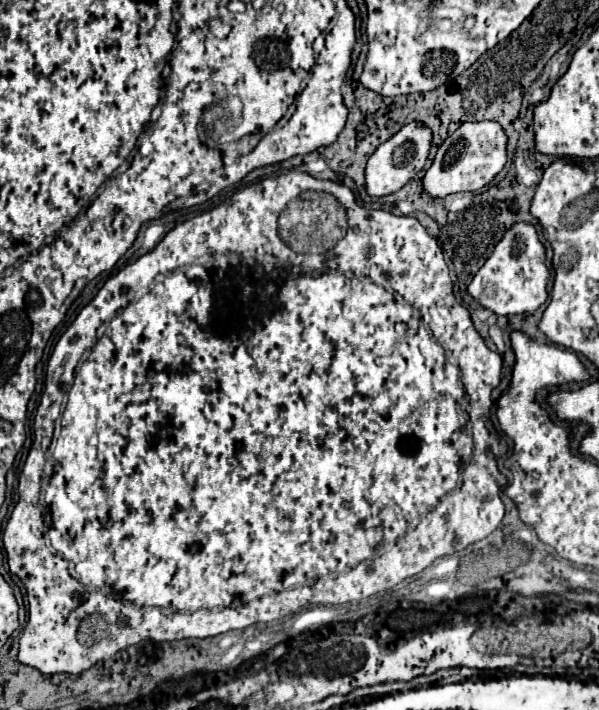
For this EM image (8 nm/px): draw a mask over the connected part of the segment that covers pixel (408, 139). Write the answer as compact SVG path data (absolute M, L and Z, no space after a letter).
M410 122L402 126L390 140L380 144L366 164L366 192L370 196L388 196L410 182L426 164L432 148L432 130L420 122Z

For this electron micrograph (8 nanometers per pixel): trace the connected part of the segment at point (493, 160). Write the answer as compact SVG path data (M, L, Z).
M494 120L464 122L454 134L450 134L438 148L432 166L428 168L422 184L434 198L444 198L454 192L474 192L486 186L506 164L506 134Z

